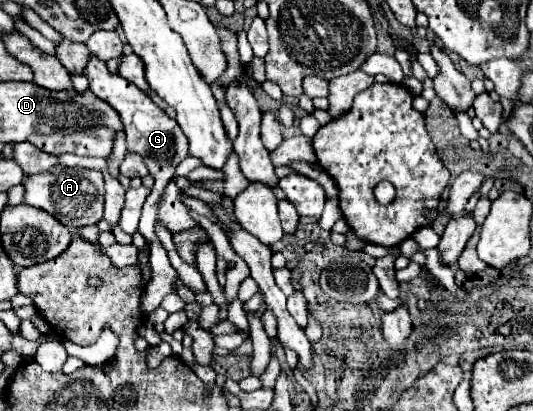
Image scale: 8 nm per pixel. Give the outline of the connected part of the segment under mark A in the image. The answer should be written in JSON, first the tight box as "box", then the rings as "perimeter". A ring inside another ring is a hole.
{"box":[24,167,104,229],"perimeter":[[[54,167],[44,173],[36,173],[24,179],[24,205],[44,209],[56,217],[62,225],[78,229],[84,225],[96,225],[104,211],[104,177],[100,171],[82,167]]]}

